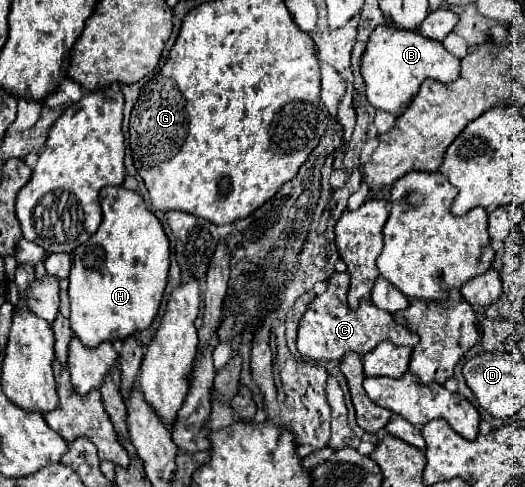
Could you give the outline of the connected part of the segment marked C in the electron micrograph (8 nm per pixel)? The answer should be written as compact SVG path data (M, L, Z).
M335 272L329 278L329 288L325 294L317 296L307 312L303 314L299 322L299 334L297 334L297 350L301 356L307 356L311 360L343 360L347 352L367 354L373 350L379 342L389 340L395 346L415 346L417 334L409 332L405 326L397 324L391 314L401 312L409 308L409 300L385 278L377 278L371 300L381 308L377 308L371 300L361 300L357 310L349 310L347 306L347 292L349 292L349 274L347 272Z

